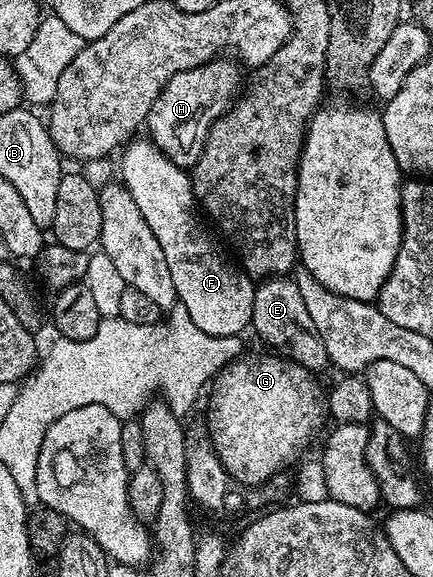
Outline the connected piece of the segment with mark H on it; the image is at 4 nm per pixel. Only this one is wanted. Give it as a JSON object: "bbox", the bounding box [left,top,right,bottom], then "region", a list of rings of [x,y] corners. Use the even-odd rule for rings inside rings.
{"bbox":[147,57,241,169],"region":[[[229,57],[210,59],[208,63],[195,69],[175,73],[175,77],[167,81],[159,97],[155,97],[155,105],[151,105],[149,110],[147,135],[175,166],[186,169],[195,166],[203,153],[205,139],[213,123],[221,118],[227,102],[238,98],[237,86],[241,83],[241,71],[236,67],[238,64],[230,59]]]}

